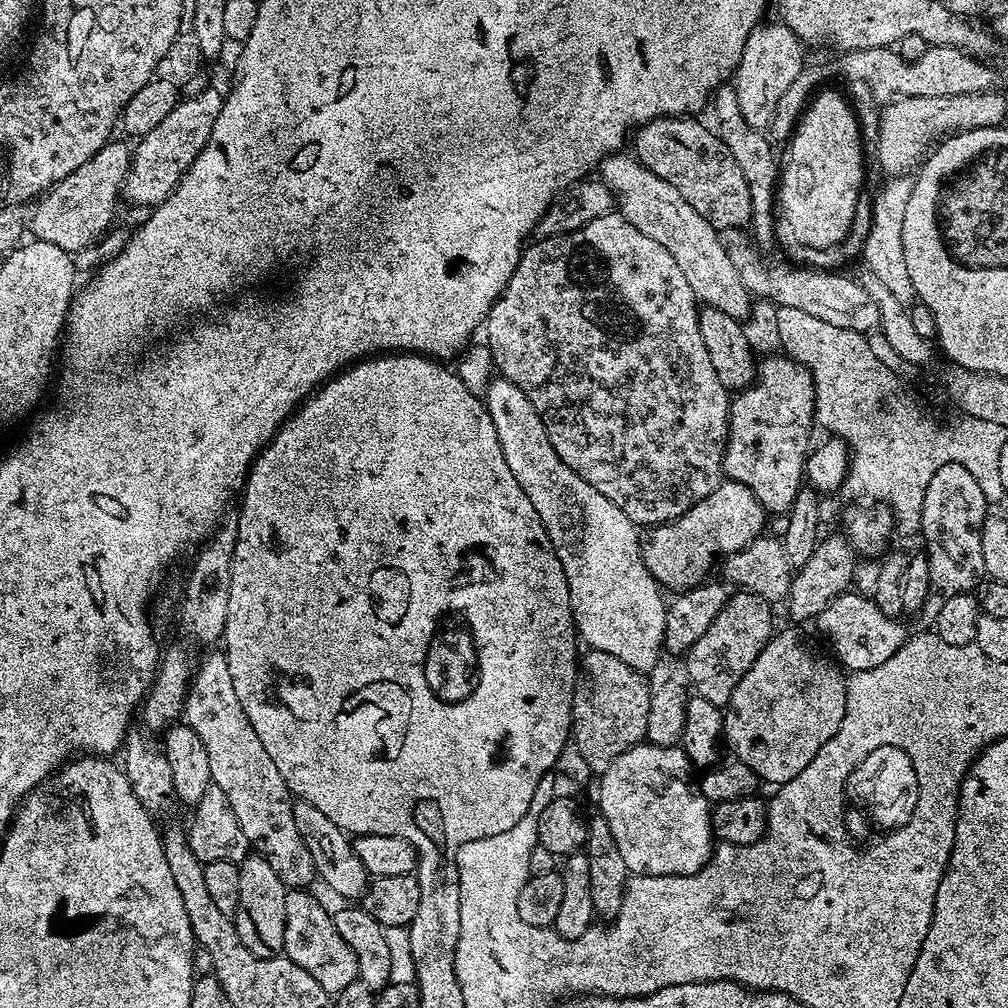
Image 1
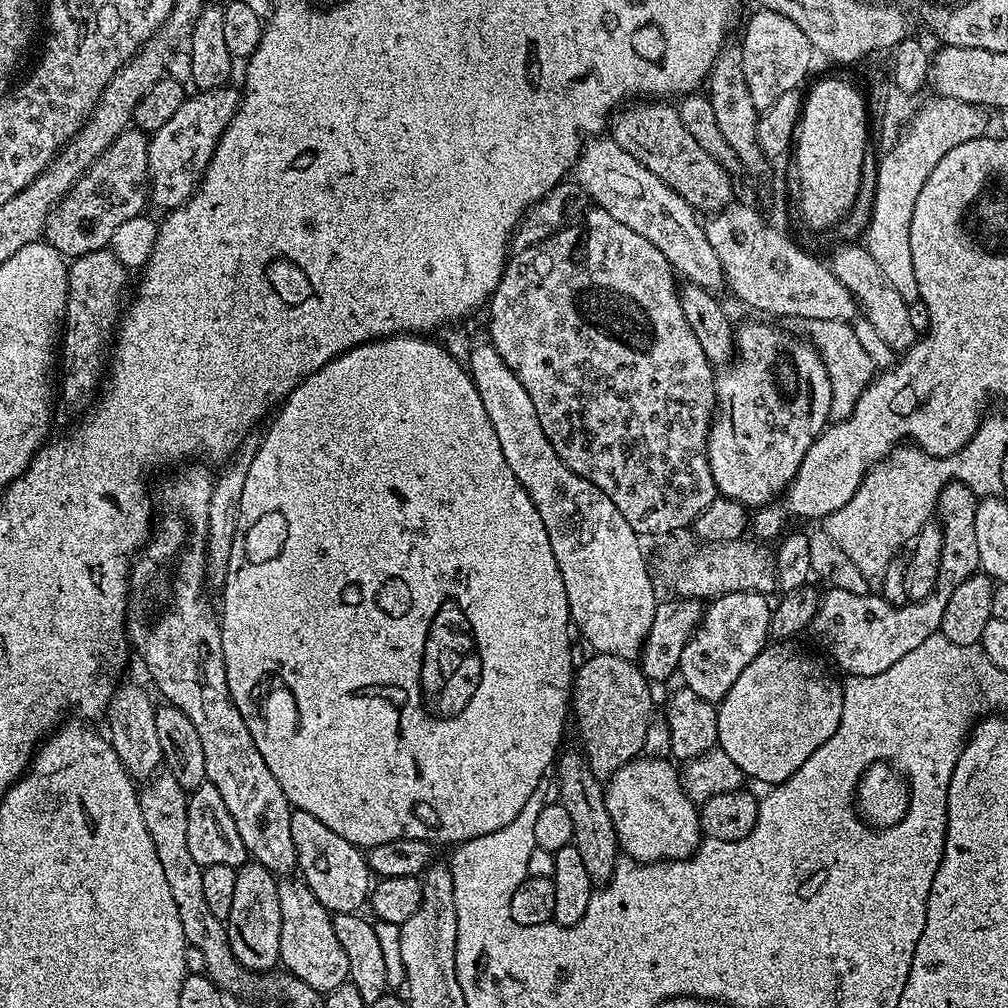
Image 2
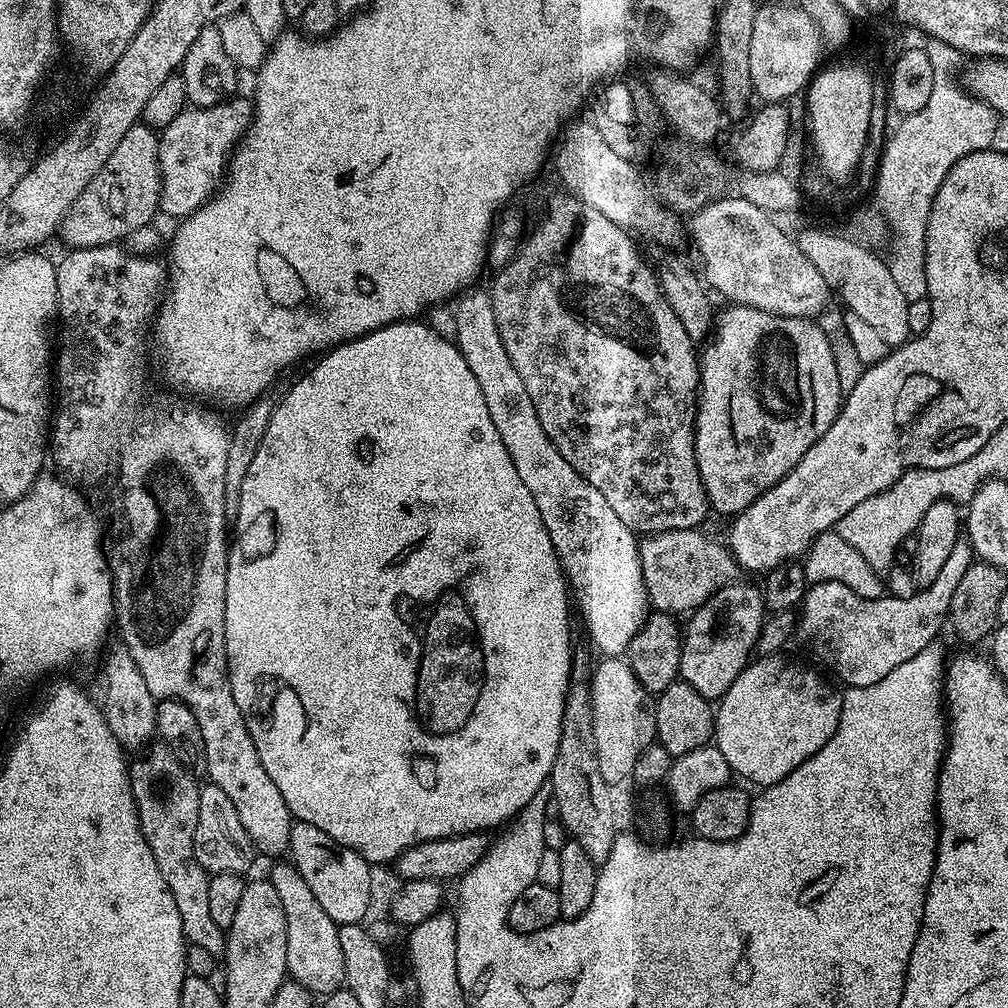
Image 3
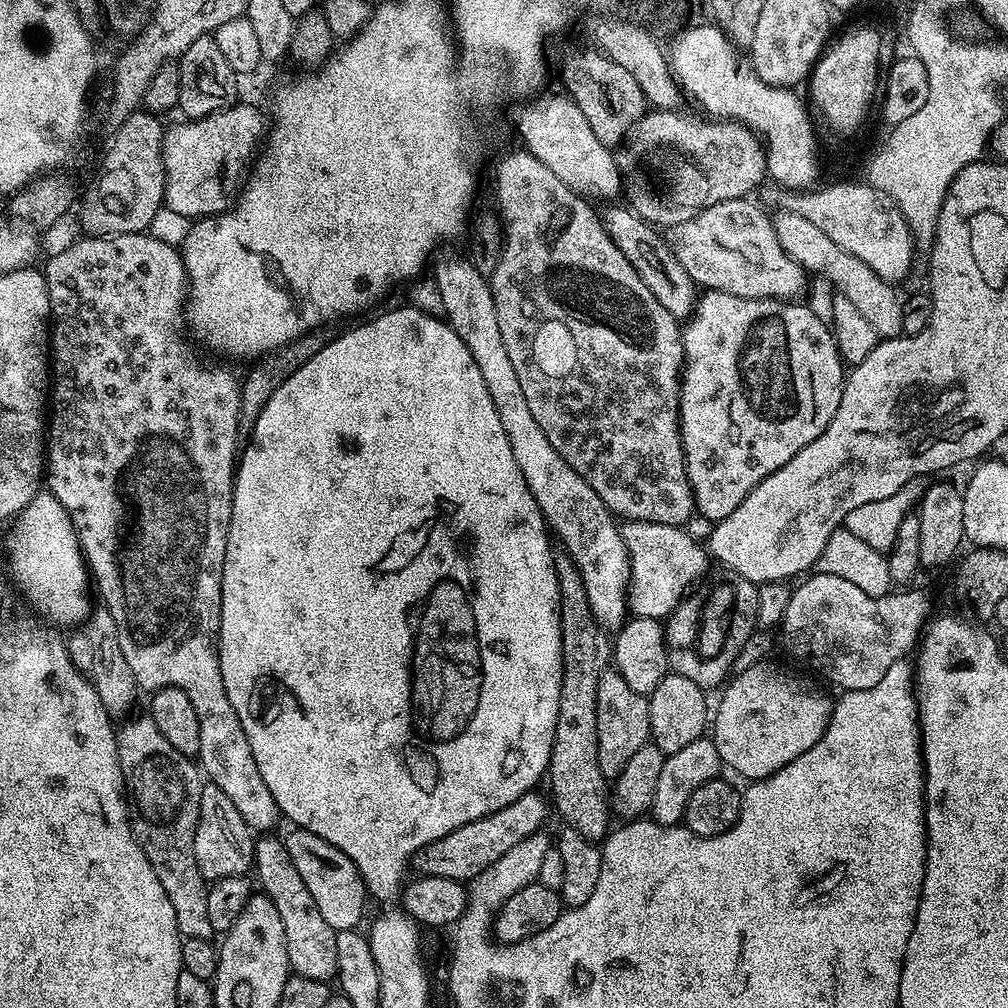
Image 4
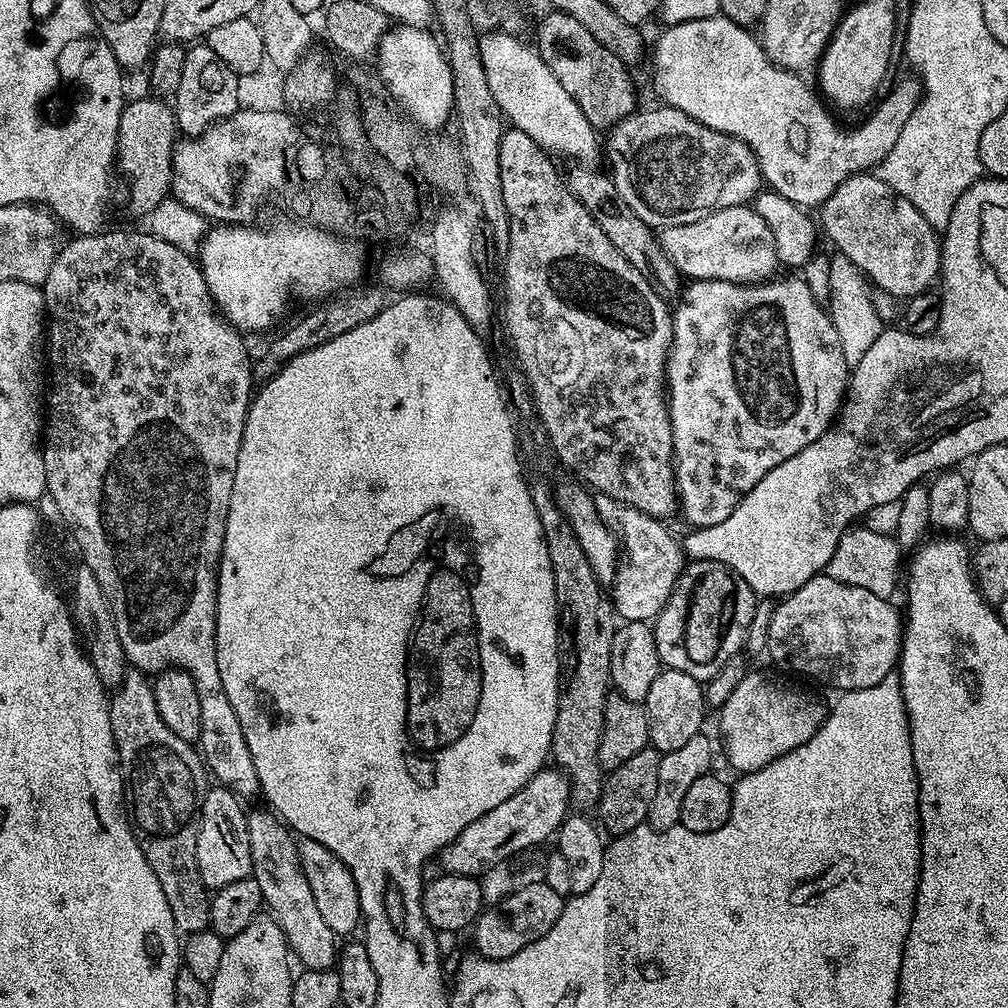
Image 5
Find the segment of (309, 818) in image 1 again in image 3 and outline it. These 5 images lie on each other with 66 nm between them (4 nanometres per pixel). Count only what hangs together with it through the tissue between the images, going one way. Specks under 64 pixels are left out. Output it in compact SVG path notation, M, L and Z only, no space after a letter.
M293 823L288 839L288 852L291 863L295 864L298 874L306 878L306 886L314 890L318 906L330 914L330 918L339 926L359 924L368 912L368 903L372 900L372 872L367 860L354 850L343 848L334 838L330 838L318 826Z

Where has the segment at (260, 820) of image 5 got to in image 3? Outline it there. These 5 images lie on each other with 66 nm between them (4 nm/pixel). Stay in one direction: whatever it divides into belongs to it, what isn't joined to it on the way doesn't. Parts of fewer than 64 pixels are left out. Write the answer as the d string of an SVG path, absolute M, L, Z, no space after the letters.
M285 862L273 866L270 879L274 890L278 892L278 902L282 902L282 914L286 922L288 976L320 998L345 987L342 942L338 942L340 929L332 921L330 914L326 914L326 910L318 906L314 890L306 886L306 878L298 874L295 864Z

